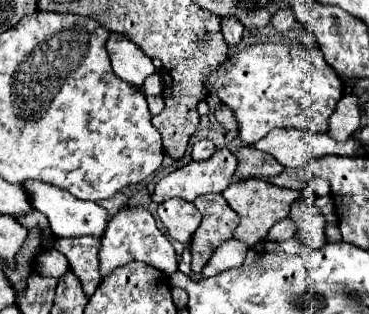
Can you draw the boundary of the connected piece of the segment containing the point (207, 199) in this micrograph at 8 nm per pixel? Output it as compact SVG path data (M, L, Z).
M203 195L195 199L195 207L203 215L199 229L191 239L191 269L201 273L215 249L233 237L239 215L227 205L223 195Z

